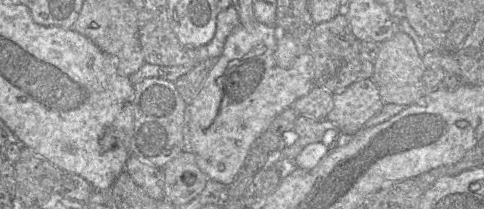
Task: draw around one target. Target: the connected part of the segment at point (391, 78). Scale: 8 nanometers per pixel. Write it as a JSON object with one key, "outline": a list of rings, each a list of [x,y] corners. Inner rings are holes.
{"outline":[[[397,30],[391,39],[380,44],[379,54],[373,64],[372,80],[384,104],[399,104],[408,107],[420,102],[427,94],[423,82],[423,60],[417,52],[413,39],[403,31]]]}

